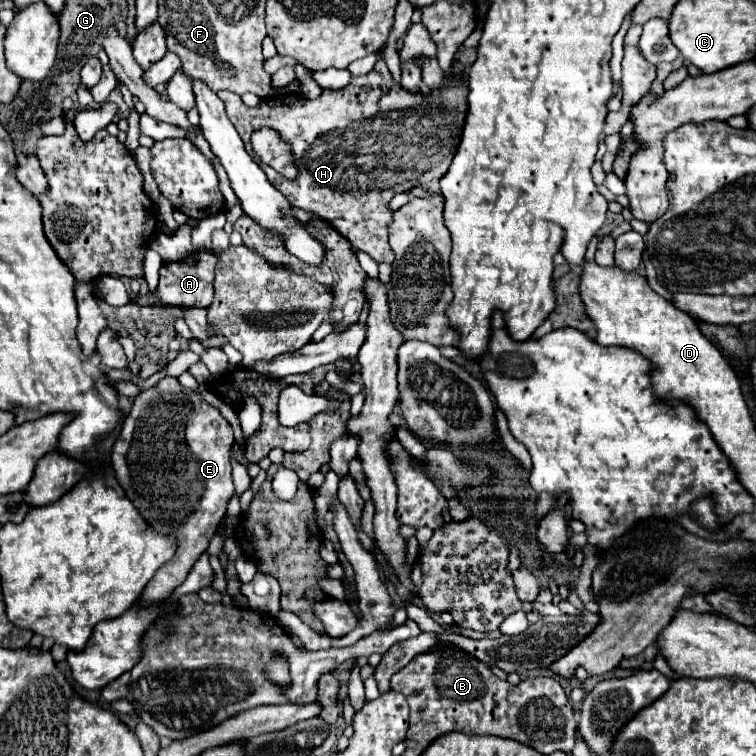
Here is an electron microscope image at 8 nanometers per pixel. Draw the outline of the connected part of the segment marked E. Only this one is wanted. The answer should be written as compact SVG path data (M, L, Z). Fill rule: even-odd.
M165 377L155 387L145 389L135 397L133 409L123 423L123 431L113 445L111 465L127 497L139 509L143 519L147 519L151 529L163 535L175 535L179 541L175 557L169 563L165 563L147 583L141 595L145 603L155 603L161 601L163 597L169 597L173 589L185 581L191 567L195 565L199 555L205 553L211 537L217 533L217 527L225 517L227 503L233 497L231 479L233 441L235 441L233 429L229 421L219 413L219 409L209 405L199 393L185 389L175 377Z

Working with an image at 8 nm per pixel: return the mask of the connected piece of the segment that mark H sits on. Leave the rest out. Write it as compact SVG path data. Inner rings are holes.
M477 47L461 49L451 65L451 81L447 79L441 87L431 89L429 93L417 93L417 91L403 89L401 83L393 81L385 61L379 59L371 73L367 73L363 77L351 77L351 81L343 89L337 89L337 91L325 89L321 93L321 97L317 97L317 99L307 99L307 97L293 93L287 97L263 99L257 107L249 109L249 107L245 107L241 97L231 91L219 91L217 95L225 103L227 117L231 117L231 123L237 127L237 133L241 135L247 151L251 149L251 143L249 143L251 133L263 125L279 131L281 137L293 145L295 165L299 169L299 177L295 181L281 177L279 173L275 173L275 169L271 169L257 155L253 155L253 159L261 165L261 169L265 171L265 175L269 177L273 187L279 189L291 201L291 205L301 207L301 209L315 213L315 215L323 217L325 221L329 221L339 233L343 233L343 237L347 237L351 241L351 245L355 249L369 253L377 263L393 263L395 255L387 241L387 225L391 223L389 201L393 199L395 193L409 191L411 187L417 187L417 185L421 185L421 187L429 185L431 181L439 181L443 177L443 173L447 173L449 163L461 141L467 107L469 107L469 103L467 103L469 89L461 81L461 73L475 59L477 59ZM369 101L383 101L383 103L379 109L367 111Z

